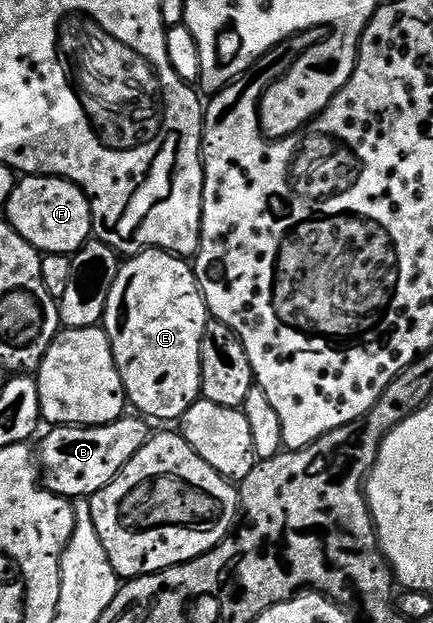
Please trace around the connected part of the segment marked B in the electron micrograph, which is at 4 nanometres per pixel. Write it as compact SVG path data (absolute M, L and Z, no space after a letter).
M123 415L122 419L111 424L51 427L42 445L36 448L40 480L46 491L65 496L73 502L104 490L104 486L108 486L108 482L112 482L112 478L116 478L116 474L120 474L128 462L132 462L134 455L151 438L151 425L137 415L130 415Z

